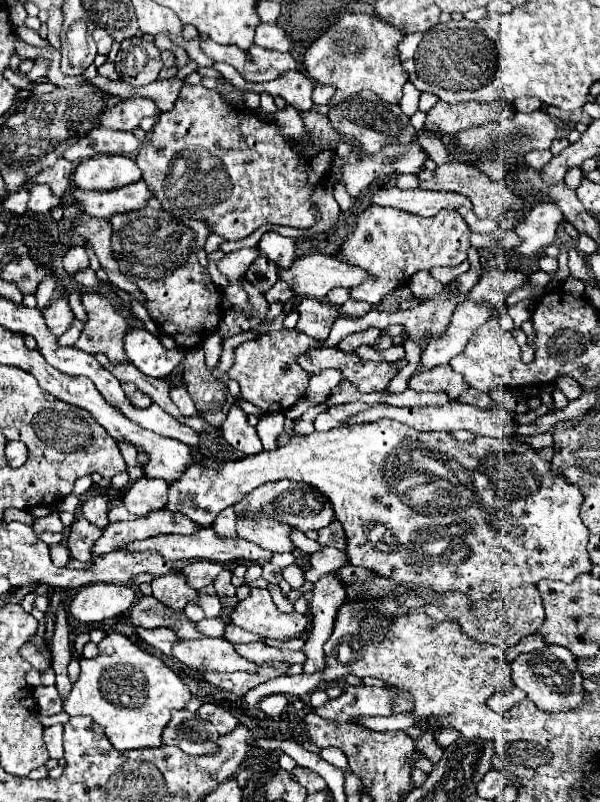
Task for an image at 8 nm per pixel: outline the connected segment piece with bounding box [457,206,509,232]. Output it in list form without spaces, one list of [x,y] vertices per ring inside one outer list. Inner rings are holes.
[[[459,206],[457,212],[463,216],[463,220],[469,224],[469,228],[471,228],[473,232],[493,232],[493,230],[497,230],[497,228],[509,228],[507,218],[505,218],[505,220],[479,220],[479,218],[473,214],[473,210],[469,210],[469,208],[465,208],[465,206]]]

